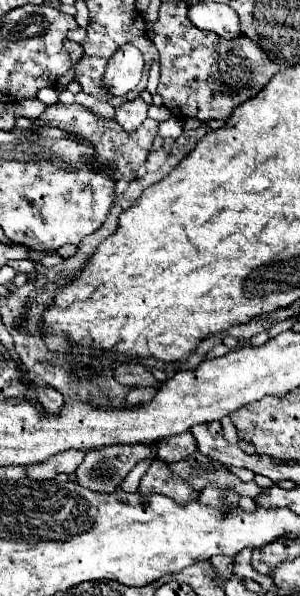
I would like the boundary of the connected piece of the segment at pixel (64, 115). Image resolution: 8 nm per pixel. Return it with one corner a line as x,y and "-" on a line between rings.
61,103
49,105
43,111
43,115
35,121
33,129
39,129
43,125
59,127
59,129
63,129
67,133
73,133
73,135
77,135
81,139
91,141
93,147
95,147
95,151
97,151
95,153
95,161
97,163
115,163
117,165
117,171
113,173
115,181
119,181
119,179
133,181
133,179
139,179
139,177
145,175
145,161
147,161
147,155
151,151
151,143
153,143
153,139
157,135
157,127
159,127
157,121
145,119
145,123
139,129
127,133
127,131
123,131
119,127
119,123
115,119
105,121
105,119
93,115
91,111
87,111
85,107
81,107
77,103
73,103
73,105
61,105

